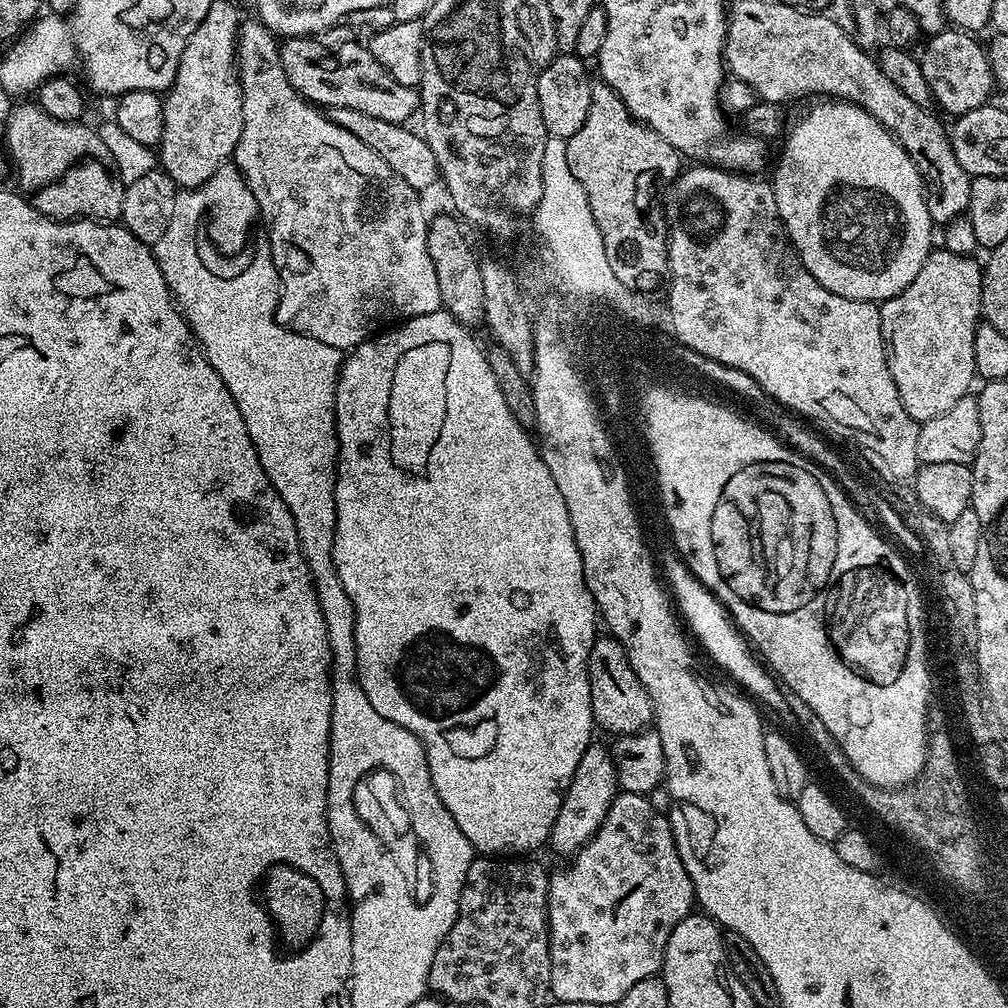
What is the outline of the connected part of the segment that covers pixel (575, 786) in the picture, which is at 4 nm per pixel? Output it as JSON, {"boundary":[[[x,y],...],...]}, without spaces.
{"boundary":[[[599,742],[588,745],[582,754],[582,762],[578,762],[578,771],[568,784],[564,792],[564,800],[552,824],[550,845],[556,852],[575,854],[592,839],[593,834],[602,826],[606,814],[612,805],[612,799],[618,794],[616,780],[616,764],[612,760],[612,753]]]}

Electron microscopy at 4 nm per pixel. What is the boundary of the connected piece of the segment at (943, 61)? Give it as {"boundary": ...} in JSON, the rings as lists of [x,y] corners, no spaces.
{"boundary":[[[945,30],[927,41],[924,53],[919,53],[918,59],[922,66],[922,75],[926,78],[926,86],[930,86],[933,101],[944,112],[949,112],[952,118],[966,114],[975,108],[981,108],[983,104],[989,103],[991,92],[994,92],[992,82],[992,71],[988,66],[988,53],[983,43],[976,41],[975,35],[963,30]]]}

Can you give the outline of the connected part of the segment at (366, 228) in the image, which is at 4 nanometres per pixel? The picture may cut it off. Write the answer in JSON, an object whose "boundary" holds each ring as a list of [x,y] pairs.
{"boundary":[[[255,18],[245,19],[240,26],[240,34],[236,46],[236,58],[240,69],[240,89],[242,90],[242,134],[234,153],[235,167],[239,168],[248,188],[260,207],[260,214],[268,233],[268,245],[272,248],[272,260],[280,269],[280,300],[276,304],[276,321],[291,332],[301,332],[303,336],[314,338],[326,346],[334,346],[341,350],[351,350],[372,339],[385,326],[397,322],[412,320],[415,316],[425,316],[431,312],[441,311],[440,287],[438,274],[434,274],[434,262],[428,253],[428,221],[424,216],[424,208],[420,205],[421,193],[411,188],[366,142],[358,142],[350,130],[342,130],[319,107],[313,106],[303,96],[298,95],[294,86],[286,78],[280,65],[280,44],[277,33],[272,32],[266,25]]]}

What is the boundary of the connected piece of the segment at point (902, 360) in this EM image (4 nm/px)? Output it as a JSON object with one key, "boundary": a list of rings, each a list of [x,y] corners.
{"boundary":[[[933,250],[928,253],[922,270],[918,270],[918,278],[914,278],[914,282],[910,282],[910,286],[906,286],[898,296],[892,296],[879,305],[884,347],[888,350],[888,369],[902,398],[902,406],[917,422],[950,410],[954,402],[969,395],[971,388],[968,387],[972,380],[977,379],[974,334],[982,316],[980,287],[984,278],[981,265],[975,264],[974,260],[971,255],[959,256],[947,250]]]}

